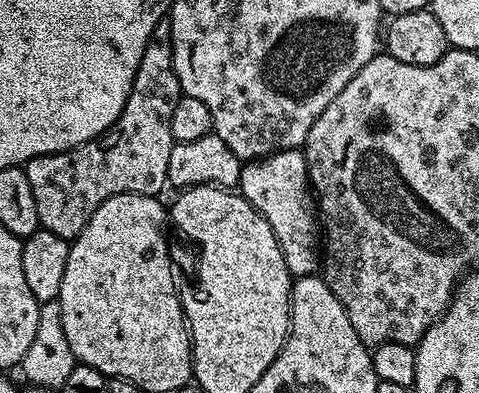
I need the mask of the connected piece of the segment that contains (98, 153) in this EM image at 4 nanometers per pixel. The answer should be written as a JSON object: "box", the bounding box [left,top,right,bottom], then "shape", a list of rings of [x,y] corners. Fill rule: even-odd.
{"box":[23,19,180,243],"shape":[[[165,19],[158,23],[158,27],[154,27],[152,39],[146,43],[146,51],[142,51],[142,63],[138,63],[126,107],[122,107],[113,125],[92,141],[82,143],[66,153],[47,153],[30,159],[23,166],[26,179],[30,179],[30,191],[34,191],[34,207],[38,207],[40,228],[54,231],[54,235],[71,243],[84,230],[90,215],[94,215],[94,211],[98,211],[98,207],[102,207],[106,199],[123,193],[147,197],[163,194],[163,189],[168,185],[170,151],[174,144],[170,135],[170,118],[174,116],[174,107],[180,96],[180,84],[172,58],[172,22]]]}

